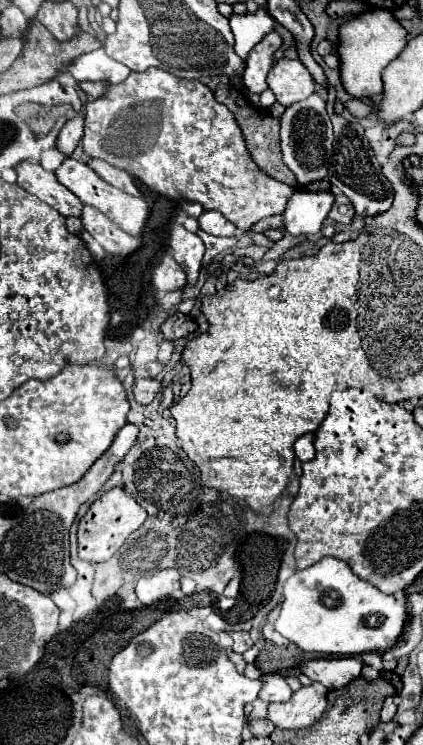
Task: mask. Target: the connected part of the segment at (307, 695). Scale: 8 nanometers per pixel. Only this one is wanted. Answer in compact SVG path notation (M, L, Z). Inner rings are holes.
M322 683L302 687L286 703L268 705L268 721L278 729L306 729L314 725L326 709L328 689Z

